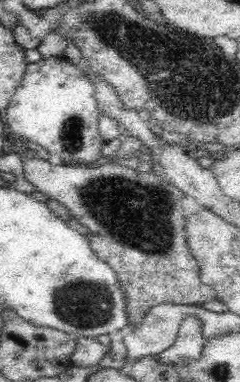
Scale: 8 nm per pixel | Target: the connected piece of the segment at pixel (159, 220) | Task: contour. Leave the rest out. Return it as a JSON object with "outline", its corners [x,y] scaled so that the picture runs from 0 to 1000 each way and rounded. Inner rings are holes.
{"outline":[[[71,387],[100,419],[96,455],[146,492],[171,521],[250,529],[350,594],[383,657],[417,683],[463,696],[496,728],[496,746],[525,772],[533,851],[571,859],[617,812],[671,793],[842,798],[858,788],[908,785],[900,767],[842,741],[833,702],[788,660],[771,618],[771,579],[758,558],[758,518],[771,513],[717,476],[683,479],[667,461],[629,450],[575,458],[554,440],[433,429],[400,437],[296,435],[225,416],[179,419],[138,395]]]}

